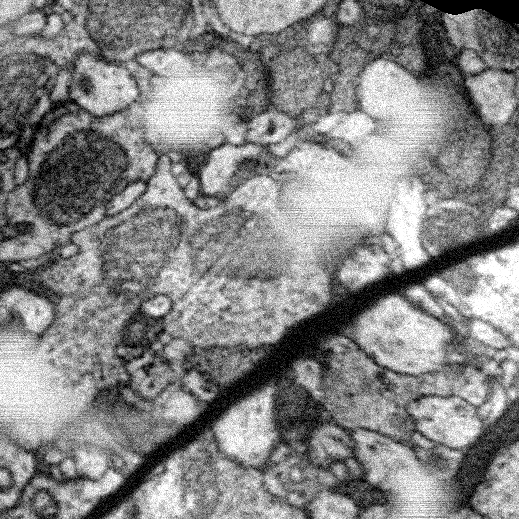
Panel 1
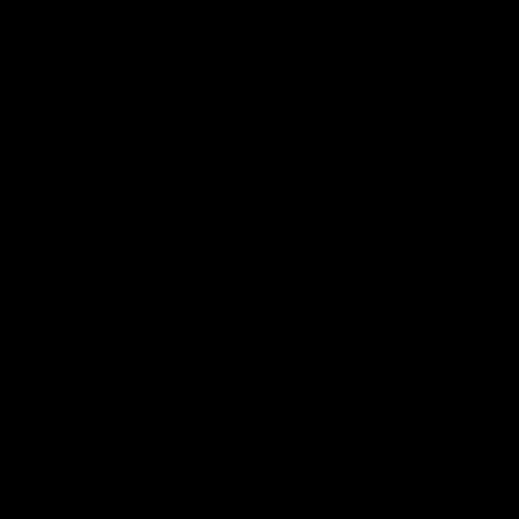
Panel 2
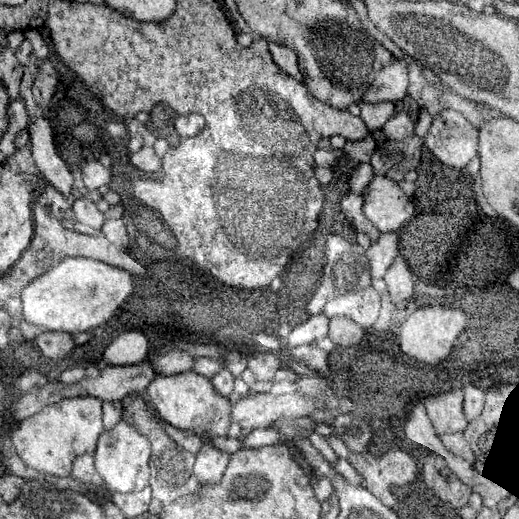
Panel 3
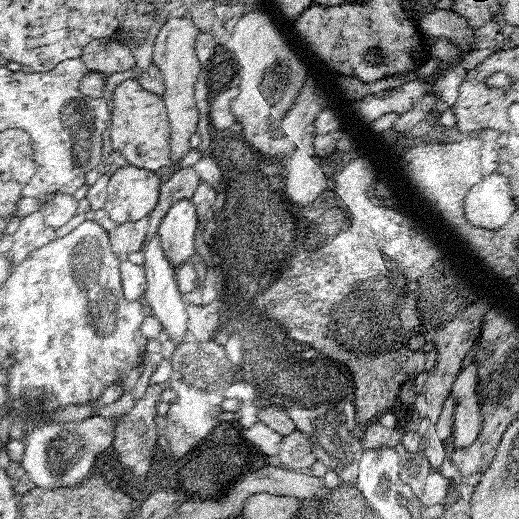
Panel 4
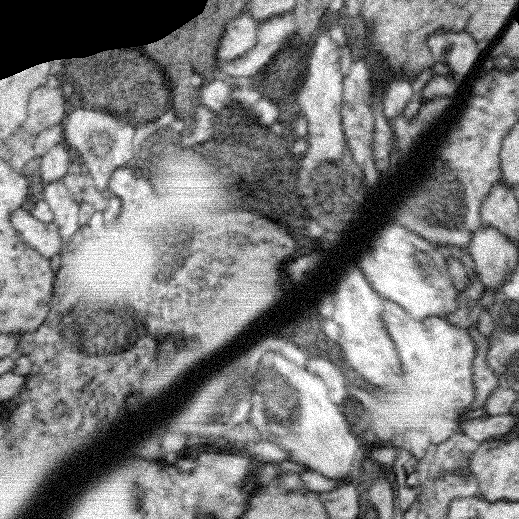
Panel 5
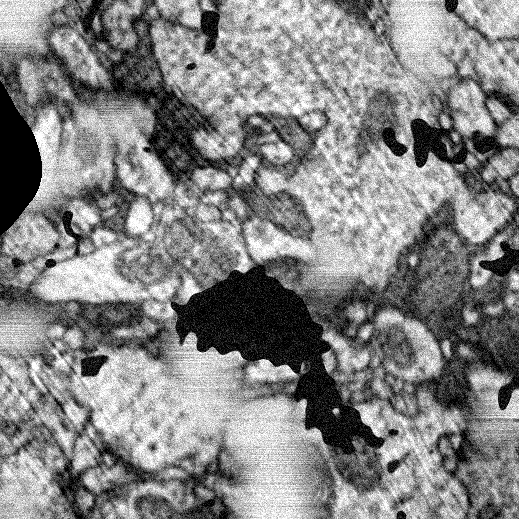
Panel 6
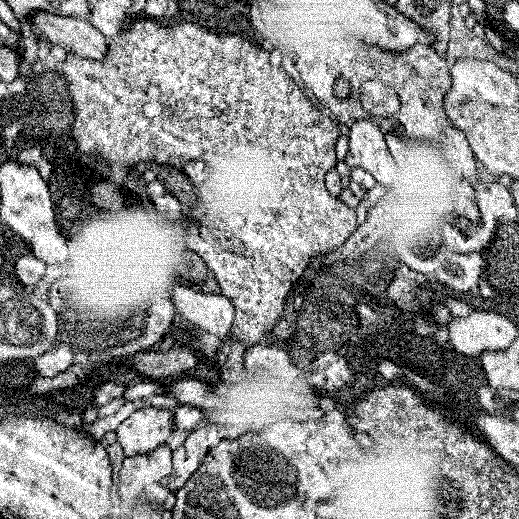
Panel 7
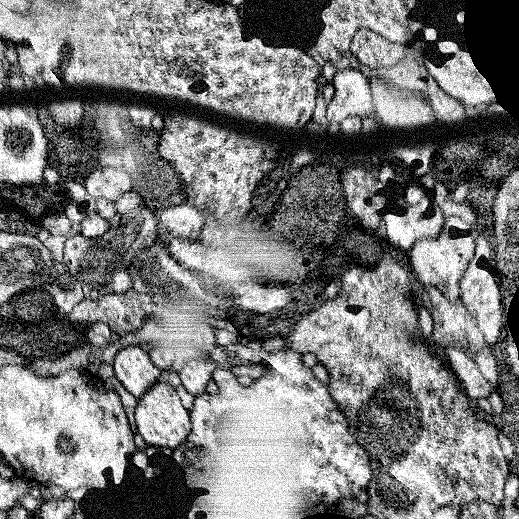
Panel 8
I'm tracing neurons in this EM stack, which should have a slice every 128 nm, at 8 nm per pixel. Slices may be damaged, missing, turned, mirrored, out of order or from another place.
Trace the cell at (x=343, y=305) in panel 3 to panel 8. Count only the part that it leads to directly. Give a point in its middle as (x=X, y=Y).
(x=415, y=194)

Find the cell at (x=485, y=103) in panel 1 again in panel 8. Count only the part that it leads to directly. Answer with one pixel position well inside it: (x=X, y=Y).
(x=455, y=247)

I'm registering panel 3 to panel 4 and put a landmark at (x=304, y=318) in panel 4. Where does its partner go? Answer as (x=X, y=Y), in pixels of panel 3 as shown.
(x=238, y=273)

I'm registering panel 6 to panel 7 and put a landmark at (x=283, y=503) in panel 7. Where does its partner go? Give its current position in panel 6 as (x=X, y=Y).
(x=364, y=488)

